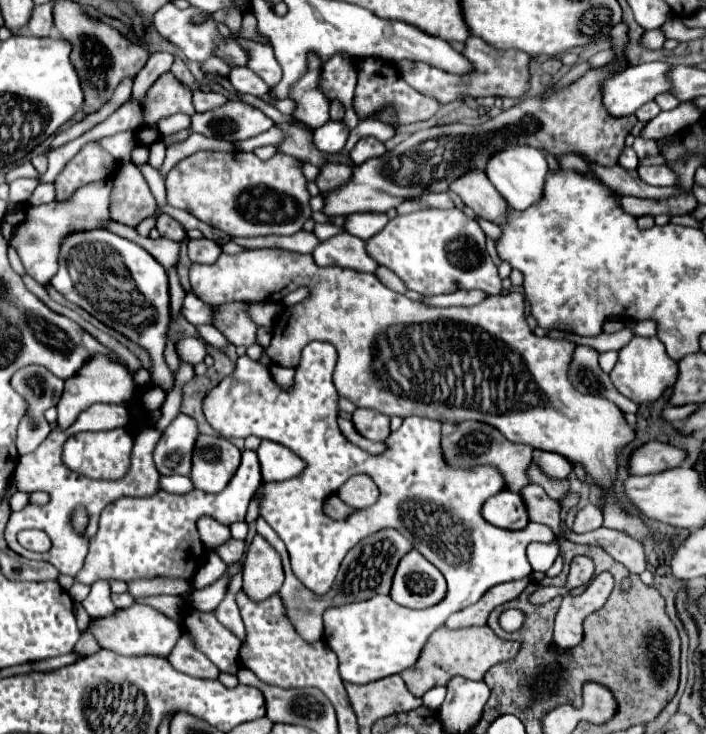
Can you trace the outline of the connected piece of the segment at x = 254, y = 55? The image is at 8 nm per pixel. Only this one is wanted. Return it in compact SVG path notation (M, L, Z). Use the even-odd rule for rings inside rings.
M239 39L243 47L247 47L251 55L251 63L247 63L249 69L253 69L269 87L277 85L281 81L281 67L271 51L271 45L261 45L261 43L247 43L245 39Z

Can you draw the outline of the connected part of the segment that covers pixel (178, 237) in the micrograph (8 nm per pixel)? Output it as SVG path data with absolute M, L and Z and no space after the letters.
M159 215L157 217L157 231L161 233L161 237L173 239L173 241L183 241L187 237L185 227L169 215Z

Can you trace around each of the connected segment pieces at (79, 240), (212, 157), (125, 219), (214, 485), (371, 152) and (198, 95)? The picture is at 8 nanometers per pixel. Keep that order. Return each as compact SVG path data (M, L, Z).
M105 229L69 233L61 239L59 271L51 279L51 285L67 301L143 345L153 359L153 383L161 387L173 385L173 373L163 359L169 329L167 275L143 247Z
M197 151L185 159L181 159L167 175L165 179L165 187L167 187L167 201L169 205L177 207L177 209L183 209L183 211L189 211L191 215L195 215L199 221L205 221L209 223L211 227L215 229L221 229L225 233L229 233L231 237L259 237L259 235L293 235L297 231L301 231L303 223L311 217L311 209L309 209L309 193L305 189L307 185L307 179L303 179L303 173L301 173L301 161L291 157L291 155L285 155L285 153L277 153L275 157L271 157L269 161L261 161L259 157L255 157L253 152L235 152L235 159L233 159L233 153L231 151Z
M125 163L113 179L109 215L113 221L129 227L137 227L143 219L157 215L155 197L133 163Z
M199 435L193 447L189 479L195 489L217 493L227 487L241 463L241 451L225 437Z
M363 137L363 139L359 139L357 145L353 147L353 151L351 151L351 161L353 161L355 165L361 165L361 163L365 163L367 159L373 159L373 157L383 155L385 151L387 151L385 145L383 145L381 141L377 141L375 137Z
M193 91L193 105L197 111L211 111L227 103L227 97L215 91Z

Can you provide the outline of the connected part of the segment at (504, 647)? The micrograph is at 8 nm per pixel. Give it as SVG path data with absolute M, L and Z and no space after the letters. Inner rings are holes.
M443 625L429 637L417 663L413 667L409 667L407 671L403 671L401 677L403 677L405 685L409 687L409 691L415 697L421 697L435 685L447 685L449 679L453 679L455 675L461 675L471 681L481 681L489 667L493 667L499 661L507 661L507 659L515 657L517 651L519 651L517 641L499 639L493 631L487 631L487 625L483 625L483 627L473 625L473 627L455 629L455 631L451 631Z

